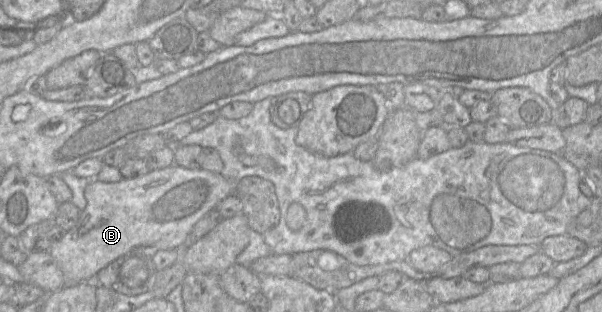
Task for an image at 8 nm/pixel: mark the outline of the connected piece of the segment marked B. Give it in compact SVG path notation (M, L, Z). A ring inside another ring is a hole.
M176 164L148 171L146 174L118 182L102 182L93 179L84 190L86 207L81 210L74 227L49 248L48 252L62 271L65 285L94 282L97 273L121 256L143 254L152 258L159 250L181 249L194 224L230 194L236 182L225 179L221 173L201 168L187 169Z

